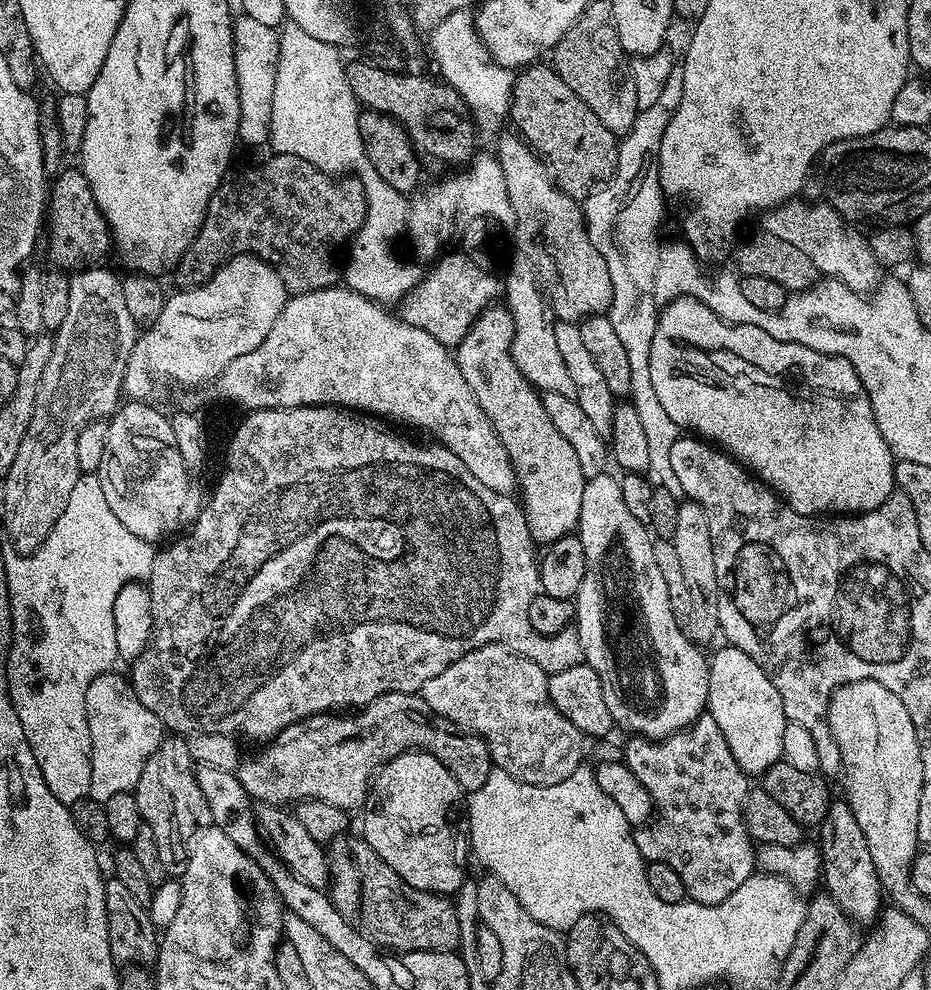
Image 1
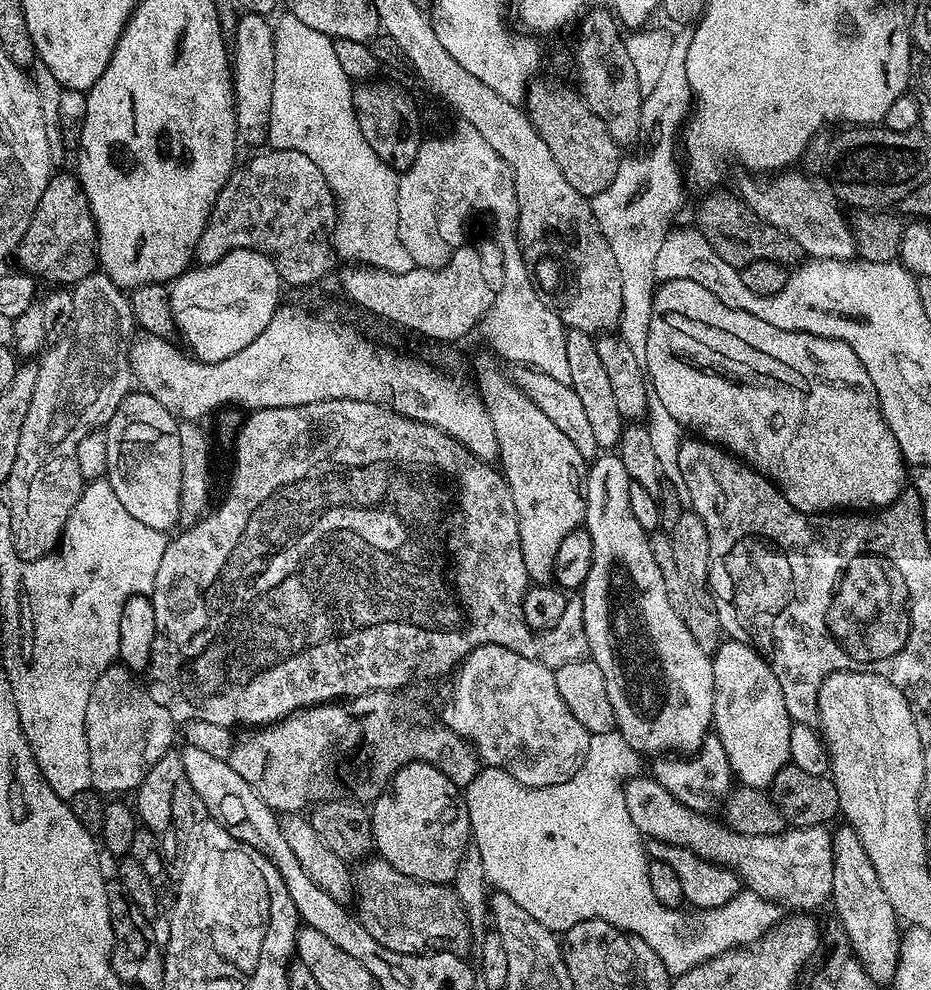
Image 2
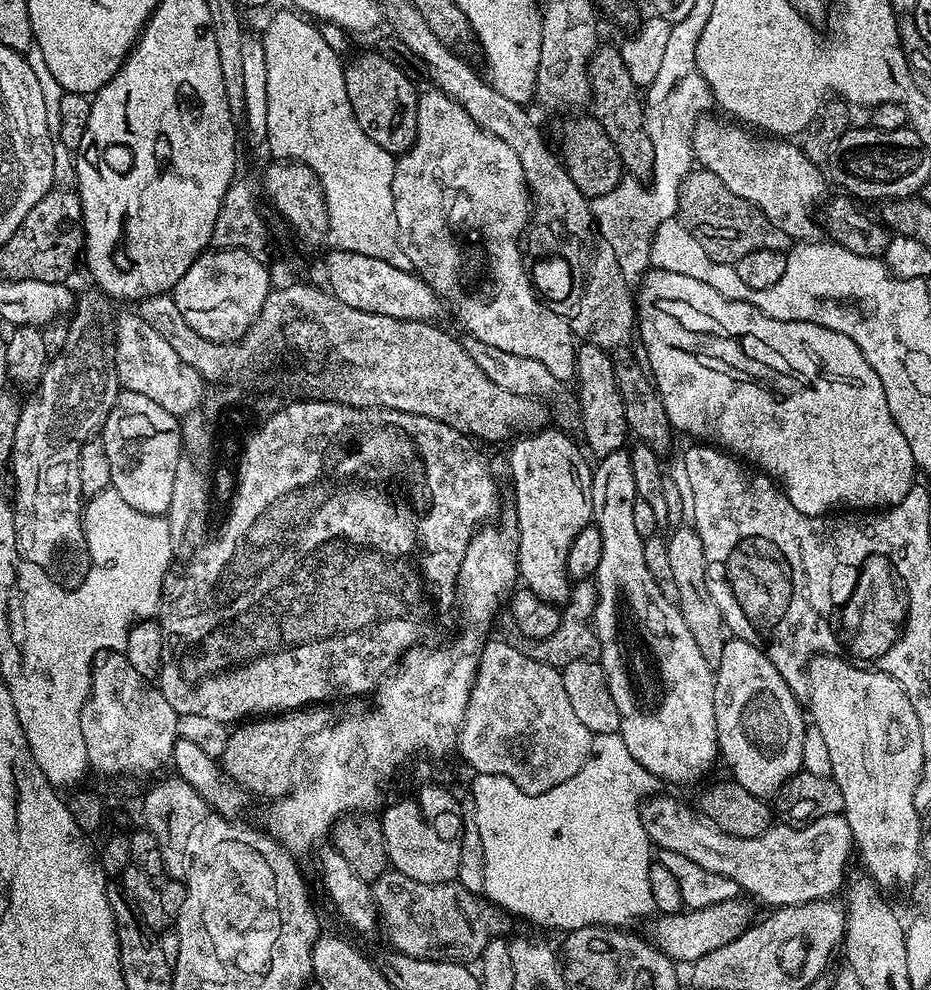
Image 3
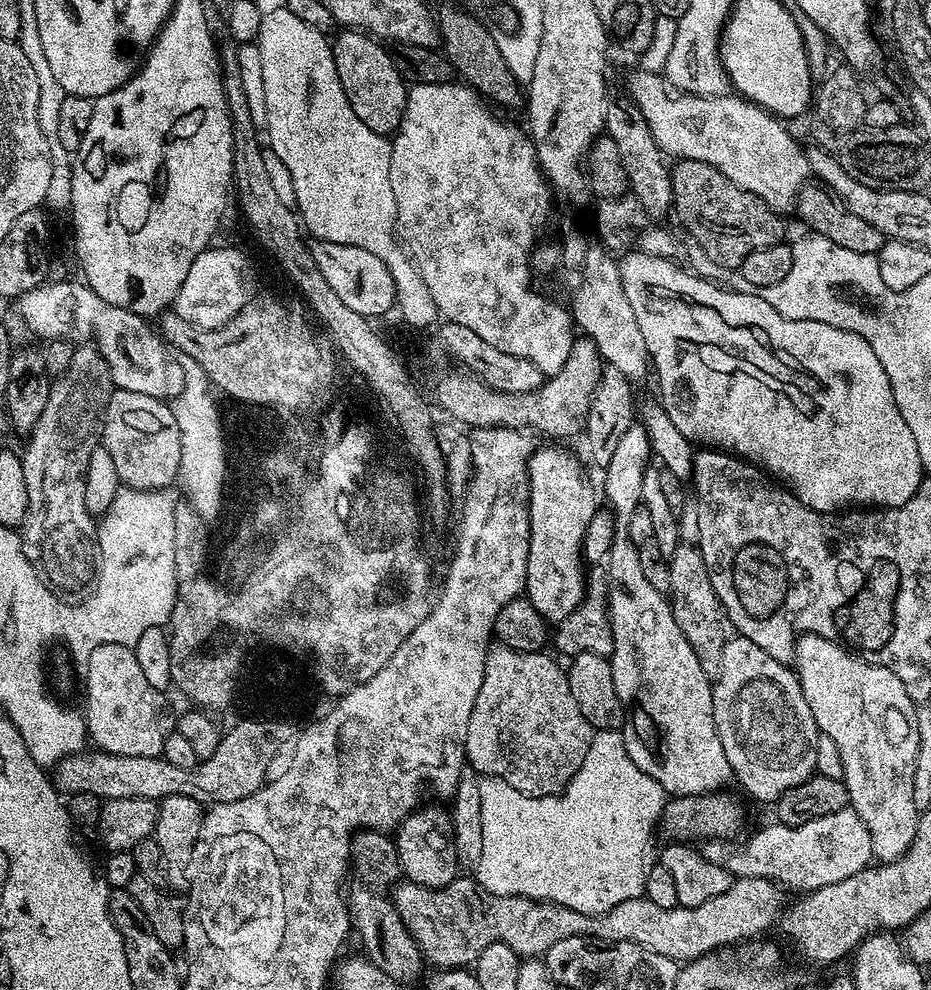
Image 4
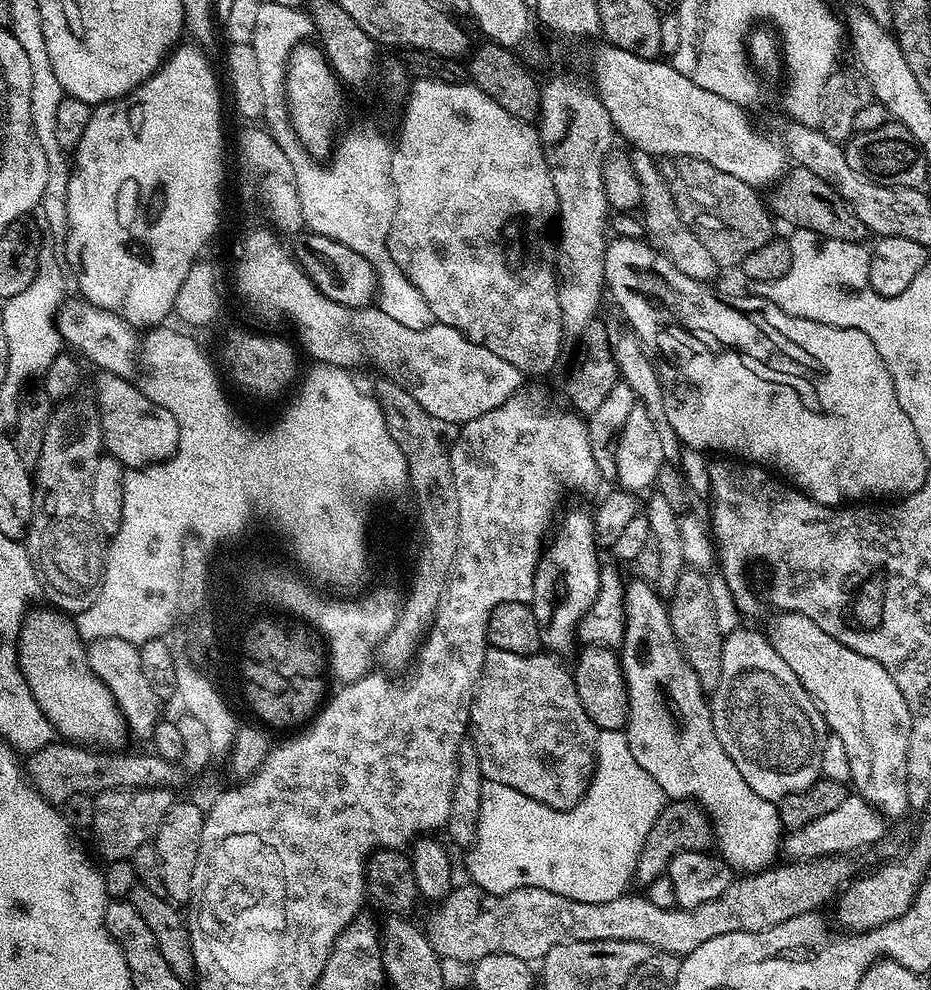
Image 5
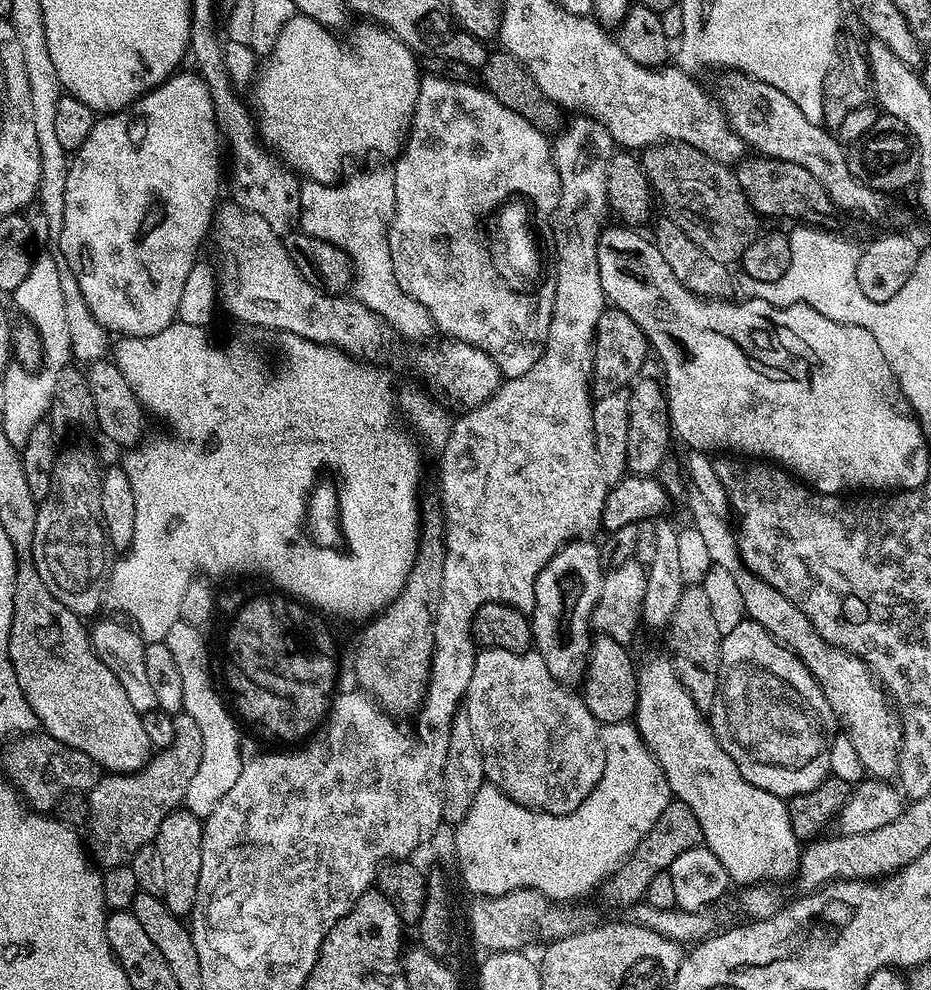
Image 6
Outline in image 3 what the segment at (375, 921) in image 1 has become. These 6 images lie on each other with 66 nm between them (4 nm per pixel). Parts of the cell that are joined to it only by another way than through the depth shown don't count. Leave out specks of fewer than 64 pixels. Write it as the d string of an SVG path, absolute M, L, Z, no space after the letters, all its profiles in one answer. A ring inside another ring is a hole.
M391 869L374 880L371 889L382 930L384 928L391 942L389 945L415 960L473 963L504 926L503 915L491 907L483 910L481 899L457 880L426 884Z

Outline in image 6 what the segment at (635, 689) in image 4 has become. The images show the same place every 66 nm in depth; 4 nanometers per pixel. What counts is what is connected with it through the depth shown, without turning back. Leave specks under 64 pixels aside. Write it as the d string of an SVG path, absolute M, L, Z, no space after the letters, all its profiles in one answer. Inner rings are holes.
M667 655L652 656L644 665L641 663L636 674L636 690L636 729L640 731L645 746L651 750L653 758L664 771L673 797L694 810L694 818L698 818L698 826L702 826L703 847L708 848L714 858L722 862L722 866L726 866L729 881L733 885L740 884L739 886L791 881L800 866L802 842L794 834L794 826L790 826L787 803L781 797L740 777L738 766L734 766L734 758L730 758L730 754L722 750L712 732L711 723L694 702L686 686L682 686L671 659Z

